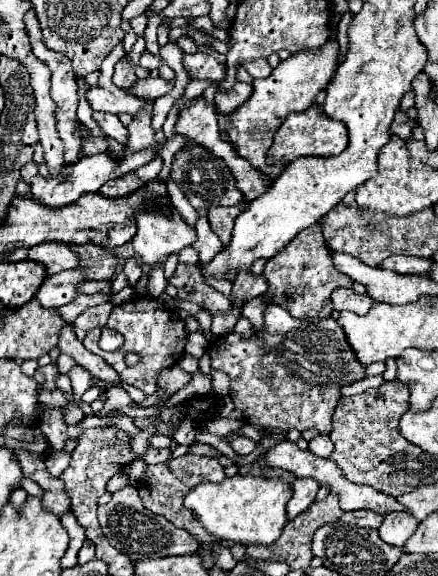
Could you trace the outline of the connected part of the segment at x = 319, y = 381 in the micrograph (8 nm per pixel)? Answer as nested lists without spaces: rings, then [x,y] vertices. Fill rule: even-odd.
[[[280,305],[264,311],[264,327],[244,339],[238,333],[210,343],[212,367],[230,375],[232,399],[248,423],[264,429],[318,429],[328,435],[340,387],[364,377],[364,367],[348,347],[340,325],[328,319],[294,319]]]

